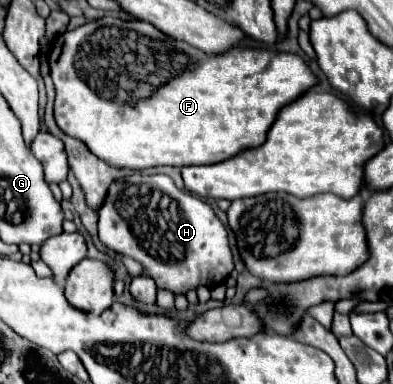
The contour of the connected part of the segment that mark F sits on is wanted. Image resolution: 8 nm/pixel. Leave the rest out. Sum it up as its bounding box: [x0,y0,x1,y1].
[49,16,319,170]

